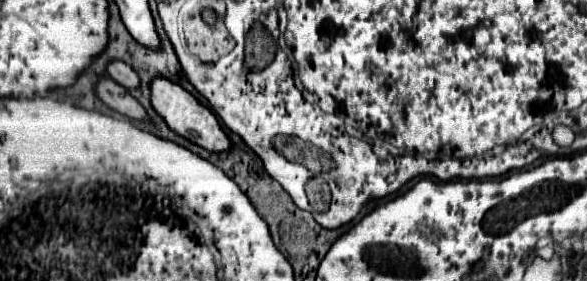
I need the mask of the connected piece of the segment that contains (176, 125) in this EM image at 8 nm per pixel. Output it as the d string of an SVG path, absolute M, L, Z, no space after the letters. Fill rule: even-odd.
M153 77L149 83L149 89L151 89L151 107L169 125L169 129L173 129L177 135L197 143L203 149L209 149L209 151L227 151L229 149L229 139L223 133L215 113L211 113L205 105L201 105L179 83L173 83L165 77Z

